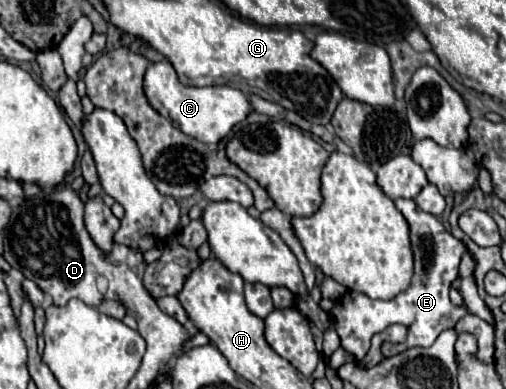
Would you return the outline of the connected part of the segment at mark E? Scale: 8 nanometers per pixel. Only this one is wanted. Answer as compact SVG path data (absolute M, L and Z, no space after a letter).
M397 198L395 206L409 222L411 230L411 248L415 254L415 274L413 284L409 290L401 292L393 300L371 300L365 294L359 292L345 292L331 312L333 326L341 338L341 346L355 356L355 360L361 360L371 346L371 336L385 330L391 324L405 324L409 328L409 336L403 344L385 344L383 354L385 356L397 356L405 352L407 348L415 346L431 346L435 338L457 324L459 318L467 314L465 308L457 308L449 300L449 288L453 280L459 278L459 264L465 254L465 244L457 240L451 232L445 232L445 226L429 212L423 212L415 200Z

